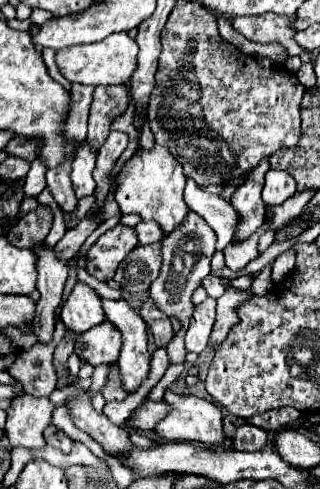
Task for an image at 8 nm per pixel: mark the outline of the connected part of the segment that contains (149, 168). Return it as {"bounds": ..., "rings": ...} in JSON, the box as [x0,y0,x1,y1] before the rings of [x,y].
{"bounds":[116,146,190,234],"rings":[[[154,146],[152,150],[138,150],[120,170],[118,174],[118,188],[116,188],[116,202],[120,204],[122,214],[138,214],[144,222],[154,220],[160,224],[164,234],[176,230],[186,220],[190,212],[182,192],[184,192],[186,176],[182,172],[182,164],[162,146]]]}

